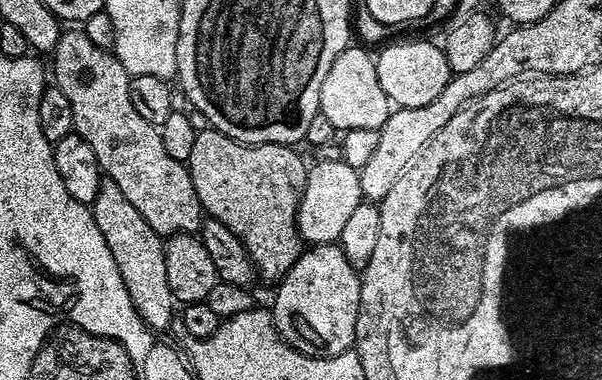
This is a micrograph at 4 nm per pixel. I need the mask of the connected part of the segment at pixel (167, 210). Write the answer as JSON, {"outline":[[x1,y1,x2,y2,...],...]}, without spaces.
{"outline":[[66,29,58,38,52,52,54,71,52,67,52,83,68,97,72,104,73,134,84,137,88,145,92,145,92,153,96,153,96,161,100,165,105,178,116,181,116,185,124,192,124,197,132,201,133,207,139,211,140,217,152,225,156,234,169,237,172,235,192,235,201,228,204,212,200,205,200,197,196,197,196,189,192,185,189,166,176,157,171,157,164,149,164,141,159,128,148,125,136,108,132,105,132,97,128,97,128,85,131,76,120,65,113,50,105,51,100,45,86,36,85,30]]}

